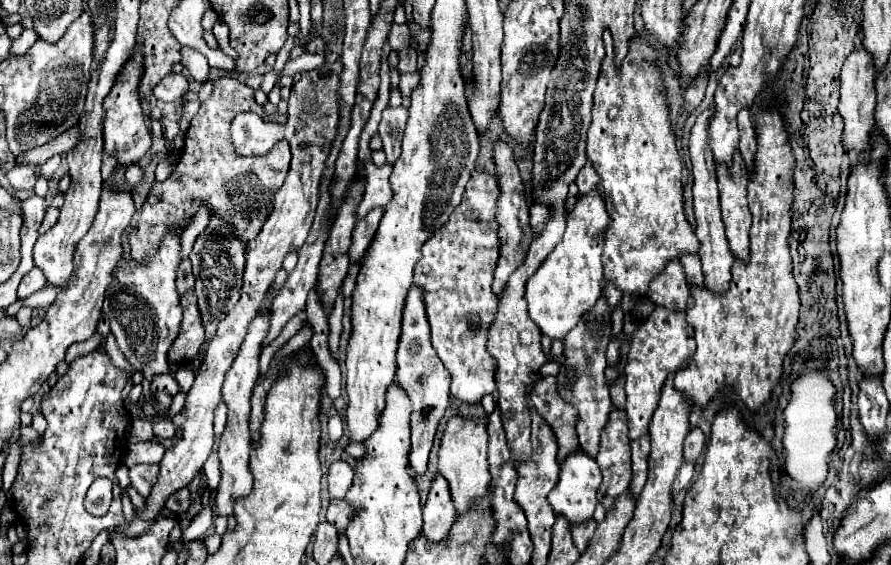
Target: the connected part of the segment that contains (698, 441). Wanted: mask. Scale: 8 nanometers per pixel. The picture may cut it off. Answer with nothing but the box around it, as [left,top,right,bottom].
[683,427,705,463]

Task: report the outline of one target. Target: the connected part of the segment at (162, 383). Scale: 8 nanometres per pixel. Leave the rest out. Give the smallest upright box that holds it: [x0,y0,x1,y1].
[151,373,179,397]

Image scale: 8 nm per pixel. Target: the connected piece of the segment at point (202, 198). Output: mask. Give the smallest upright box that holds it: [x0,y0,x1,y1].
[129,75,291,261]

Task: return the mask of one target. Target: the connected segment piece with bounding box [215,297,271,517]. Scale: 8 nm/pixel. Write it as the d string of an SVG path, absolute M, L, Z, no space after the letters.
M267 297L267 301L263 303L263 309L259 313L259 317L255 317L255 321L249 327L249 333L237 353L237 359L233 361L231 369L227 371L227 379L223 385L223 401L229 407L229 417L227 417L227 425L225 431L221 435L219 441L219 461L221 461L221 481L215 493L215 511L221 517L233 517L233 503L239 497L245 497L247 493L251 493L253 487L253 477L249 473L249 453L251 453L251 437L249 437L249 399L251 399L251 391L257 383L259 377L259 351L261 351L261 341L267 335L267 309L271 305L271 297Z

